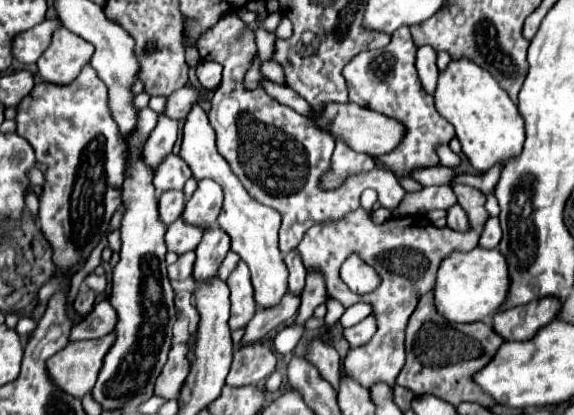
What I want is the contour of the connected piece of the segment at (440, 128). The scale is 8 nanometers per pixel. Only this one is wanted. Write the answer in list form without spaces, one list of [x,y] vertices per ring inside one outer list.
[[[402,26],[392,33],[392,41],[384,49],[358,53],[344,67],[344,77],[348,81],[352,103],[378,111],[386,117],[394,117],[406,127],[404,141],[398,145],[398,149],[394,149],[386,157],[380,157],[380,161],[384,161],[394,175],[404,177],[416,167],[438,165],[434,147],[438,143],[448,143],[454,137],[454,127],[446,119],[442,119],[438,109],[434,109],[434,97],[428,95],[418,83],[415,59],[416,45],[410,35],[410,29]]]

